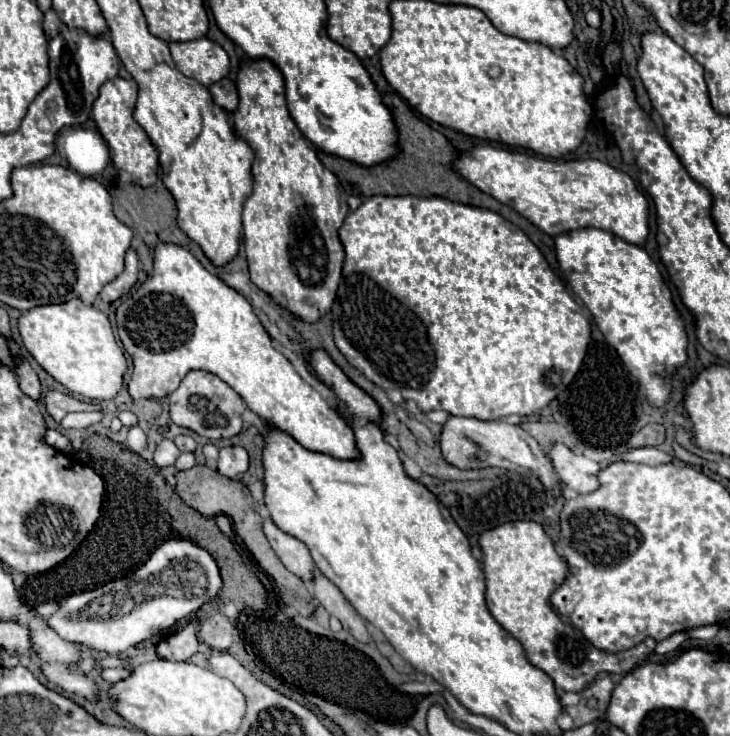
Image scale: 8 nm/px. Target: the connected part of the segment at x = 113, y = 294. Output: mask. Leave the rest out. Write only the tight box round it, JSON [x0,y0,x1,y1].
[100,250,140,304]

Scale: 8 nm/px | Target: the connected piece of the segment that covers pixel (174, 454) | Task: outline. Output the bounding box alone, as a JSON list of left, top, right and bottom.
[154,440,180,468]

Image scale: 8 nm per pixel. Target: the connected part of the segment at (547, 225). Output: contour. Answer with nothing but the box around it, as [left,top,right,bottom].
[454,144,650,246]

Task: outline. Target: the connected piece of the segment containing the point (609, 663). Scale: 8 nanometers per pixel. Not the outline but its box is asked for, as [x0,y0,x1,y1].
[478,520,656,692]

